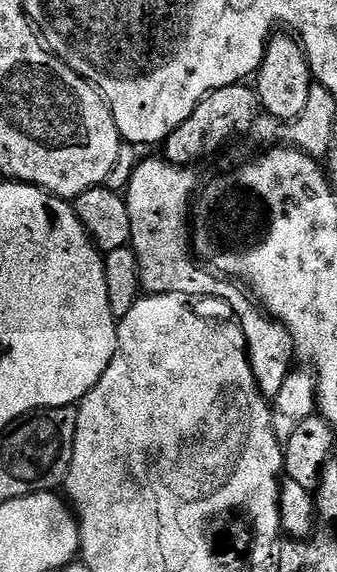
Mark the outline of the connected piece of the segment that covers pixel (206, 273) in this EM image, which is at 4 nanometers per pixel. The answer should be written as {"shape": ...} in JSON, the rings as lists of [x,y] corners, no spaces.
{"shape":[[[156,157],[136,164],[133,179],[129,179],[125,190],[131,228],[129,247],[137,255],[139,288],[147,295],[172,293],[184,299],[216,297],[219,301],[227,301],[228,307],[239,313],[237,324],[245,335],[247,358],[253,367],[257,387],[264,397],[275,398],[293,370],[291,361],[296,360],[291,333],[281,322],[268,316],[242,284],[201,264],[193,252],[193,229],[189,224],[193,217],[193,198],[197,193],[196,170]]]}

